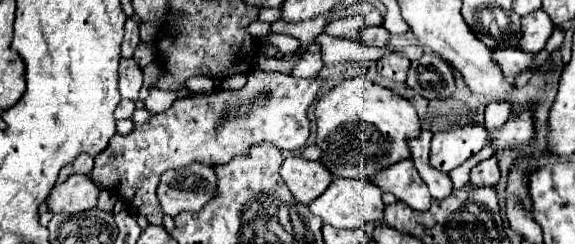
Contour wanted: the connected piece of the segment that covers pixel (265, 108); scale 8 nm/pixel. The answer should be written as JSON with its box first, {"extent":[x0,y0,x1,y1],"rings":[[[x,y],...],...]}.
{"extent":[91,71,321,225],"rings":[[[251,71],[247,75],[247,85],[239,91],[217,91],[209,95],[191,95],[177,99],[167,111],[151,117],[143,125],[135,125],[129,135],[115,135],[109,141],[109,147],[95,157],[95,167],[91,171],[93,181],[103,181],[103,187],[115,193],[123,199],[125,207],[133,209],[139,215],[145,215],[149,223],[159,225],[163,219],[163,209],[157,201],[157,185],[159,177],[167,169],[181,169],[187,167],[193,161],[205,163],[205,165],[225,165],[235,153],[247,153],[251,145],[257,145],[261,141],[269,141],[281,151],[297,151],[305,145],[309,137],[307,129],[307,107],[313,103],[321,79],[309,77],[309,79],[297,79],[285,73],[265,73],[265,71]]]}

